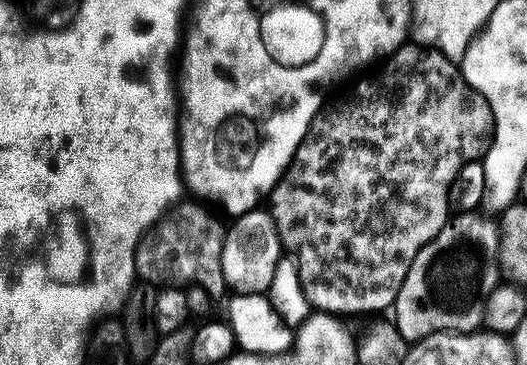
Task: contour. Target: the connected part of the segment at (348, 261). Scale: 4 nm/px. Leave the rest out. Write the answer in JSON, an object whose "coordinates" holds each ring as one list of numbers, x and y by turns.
{"coordinates":[[404,45,379,69,376,75,361,80,344,99,339,99,336,103,328,102,315,116,307,136,301,141,293,161,288,165,287,172,280,177,278,185,271,190,269,196,269,210,277,225,279,239,299,266,305,297,316,312,330,313,336,317,355,315,358,311,383,311,386,307,387,310,394,308,397,293,405,281,405,273,409,273,409,265,413,265,413,257,417,257,420,249,429,241,433,241,433,237,437,237,437,233,441,233,443,226,449,222,447,194,453,185,453,177,457,177,461,165,482,160,491,145,493,134,489,105,485,97,481,97,481,93,477,93,463,80,462,70,457,66,456,60,447,59,440,51,429,47]]}

